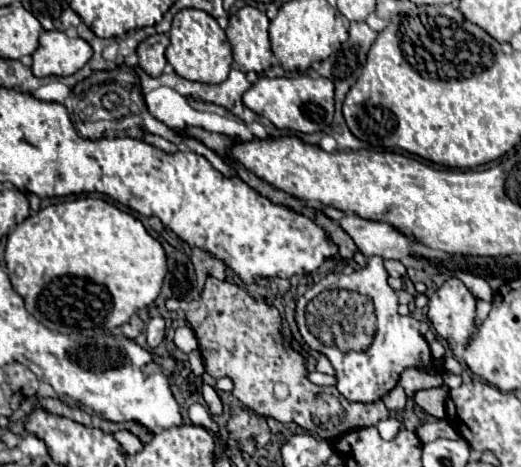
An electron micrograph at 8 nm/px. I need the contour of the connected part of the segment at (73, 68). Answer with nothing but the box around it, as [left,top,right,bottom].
[32,31,92,77]

